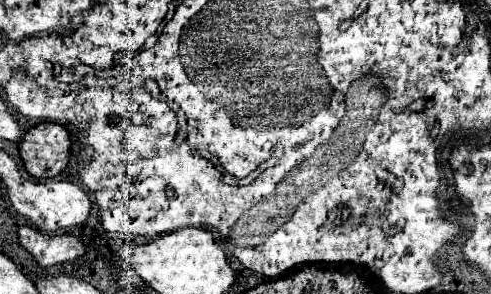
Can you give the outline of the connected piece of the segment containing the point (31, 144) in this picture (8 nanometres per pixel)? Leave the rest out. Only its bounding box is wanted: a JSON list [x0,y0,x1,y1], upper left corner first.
[19,123,69,179]

